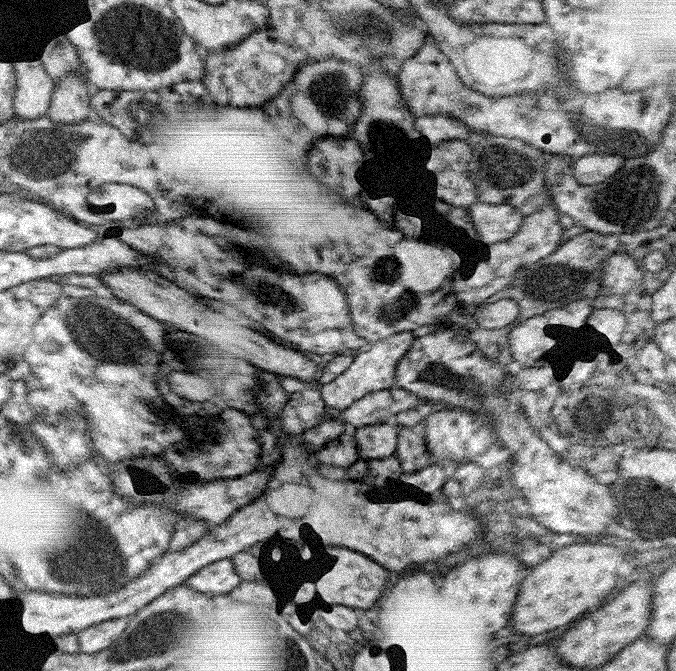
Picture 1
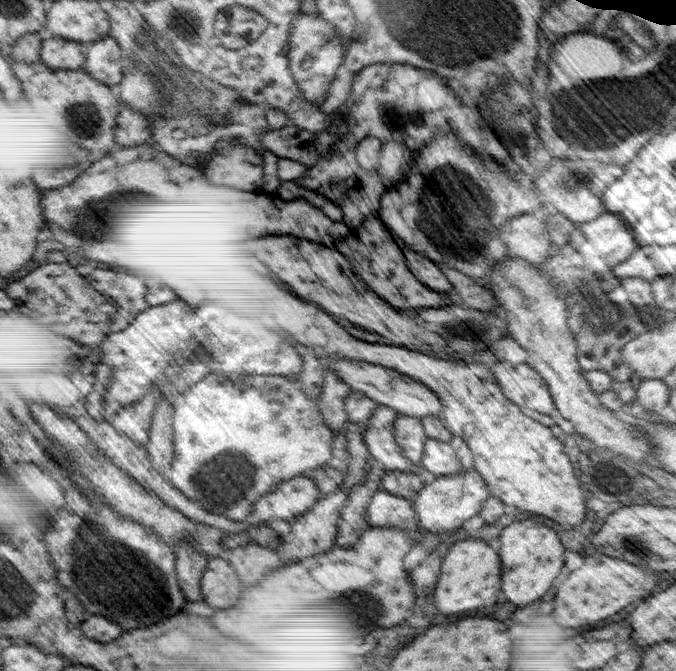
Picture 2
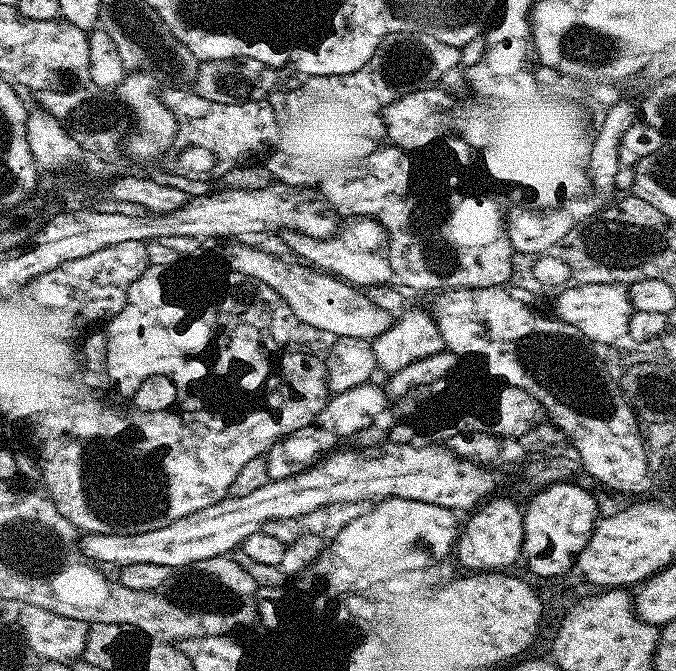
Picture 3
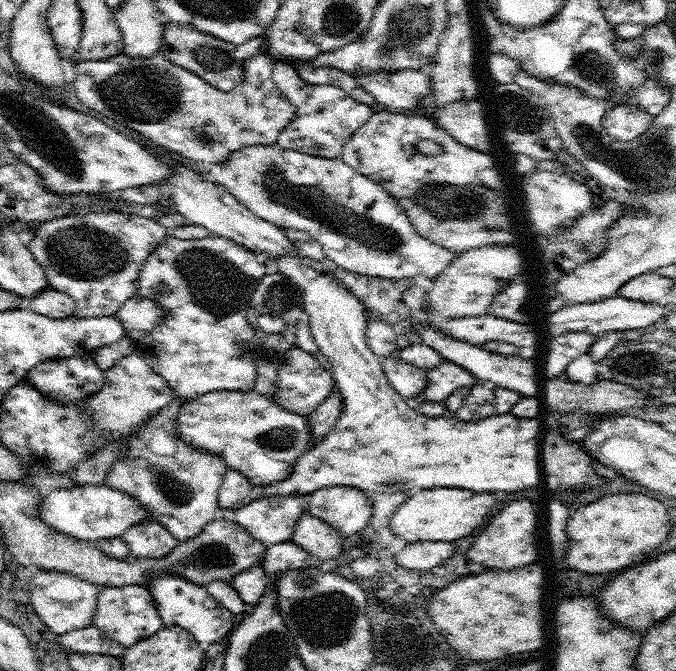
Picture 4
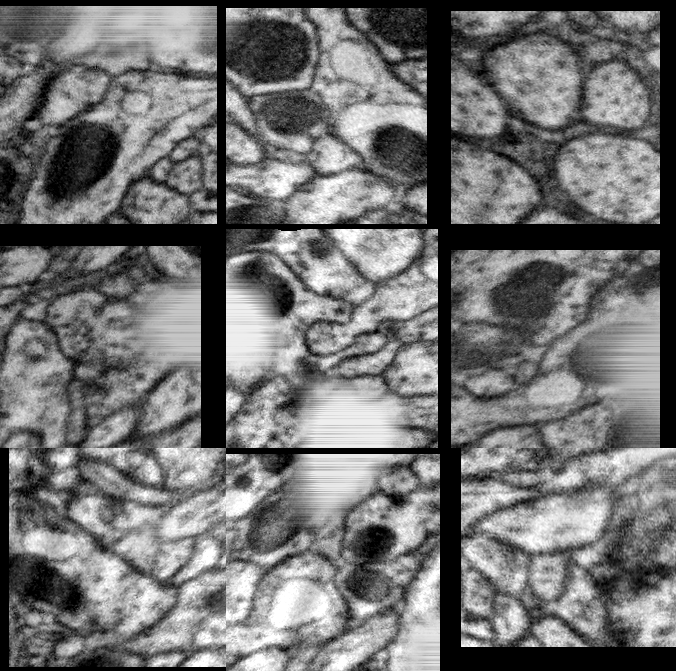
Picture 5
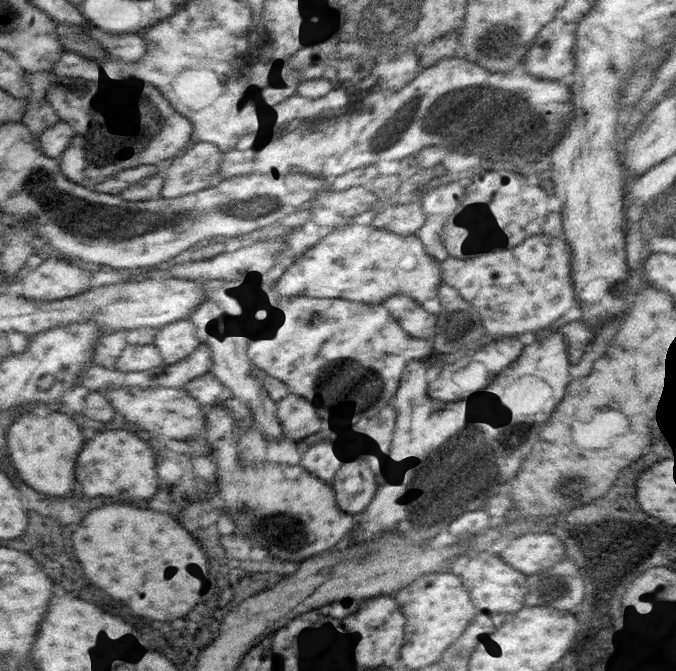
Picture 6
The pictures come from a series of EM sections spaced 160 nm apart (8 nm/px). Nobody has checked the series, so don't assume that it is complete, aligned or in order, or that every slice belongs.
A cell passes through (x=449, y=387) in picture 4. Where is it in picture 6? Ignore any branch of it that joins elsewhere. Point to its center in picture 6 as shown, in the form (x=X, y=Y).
(x=137, y=358)

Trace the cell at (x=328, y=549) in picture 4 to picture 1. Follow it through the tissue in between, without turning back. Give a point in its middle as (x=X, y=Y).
(x=250, y=568)

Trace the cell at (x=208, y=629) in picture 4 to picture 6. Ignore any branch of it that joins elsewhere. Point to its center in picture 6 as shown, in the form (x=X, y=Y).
(x=376, y=631)

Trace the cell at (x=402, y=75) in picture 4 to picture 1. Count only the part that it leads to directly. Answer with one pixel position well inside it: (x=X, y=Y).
(x=341, y=167)

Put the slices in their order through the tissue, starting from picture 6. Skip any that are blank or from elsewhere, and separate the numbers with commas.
6, 2, 5, 3, 1, 4

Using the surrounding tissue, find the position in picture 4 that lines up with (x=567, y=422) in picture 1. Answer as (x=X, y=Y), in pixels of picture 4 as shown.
(x=611, y=374)

